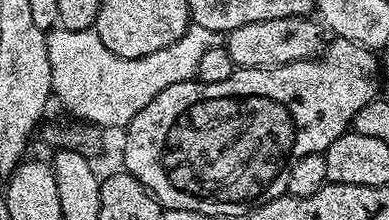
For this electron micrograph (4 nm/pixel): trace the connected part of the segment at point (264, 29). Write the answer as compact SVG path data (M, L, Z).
M280 17L272 21L252 21L248 25L240 25L240 29L229 31L224 46L238 69L279 67L292 61L313 59L323 50L324 38L322 39L323 28L312 20L310 17Z

